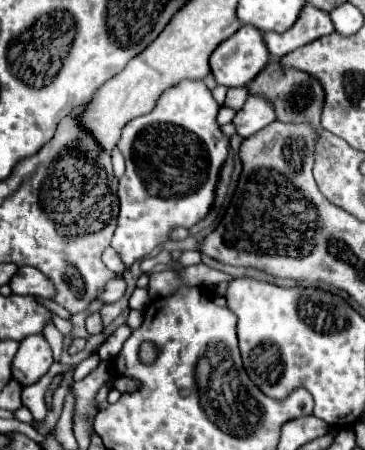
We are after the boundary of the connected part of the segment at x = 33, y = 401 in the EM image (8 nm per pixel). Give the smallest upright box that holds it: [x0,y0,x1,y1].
[21,362,69,421]

